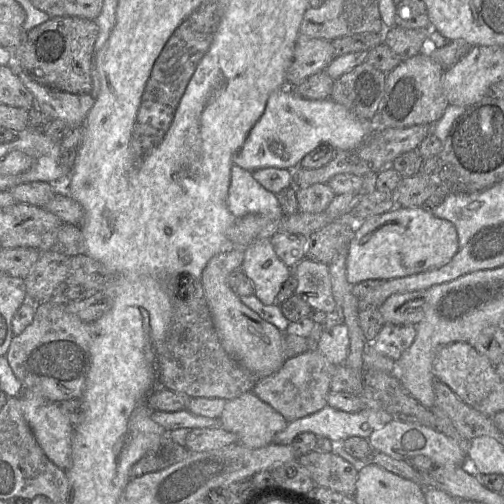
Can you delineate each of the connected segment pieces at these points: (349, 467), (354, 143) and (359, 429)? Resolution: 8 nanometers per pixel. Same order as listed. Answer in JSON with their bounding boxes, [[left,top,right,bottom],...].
[[298,451,358,497],[233,87,372,172],[272,405,393,445]]

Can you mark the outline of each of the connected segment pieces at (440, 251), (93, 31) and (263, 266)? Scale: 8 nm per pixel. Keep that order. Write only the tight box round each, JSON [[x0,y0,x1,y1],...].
[[346,207,459,285],[14,17,99,94],[241,238,289,305]]

